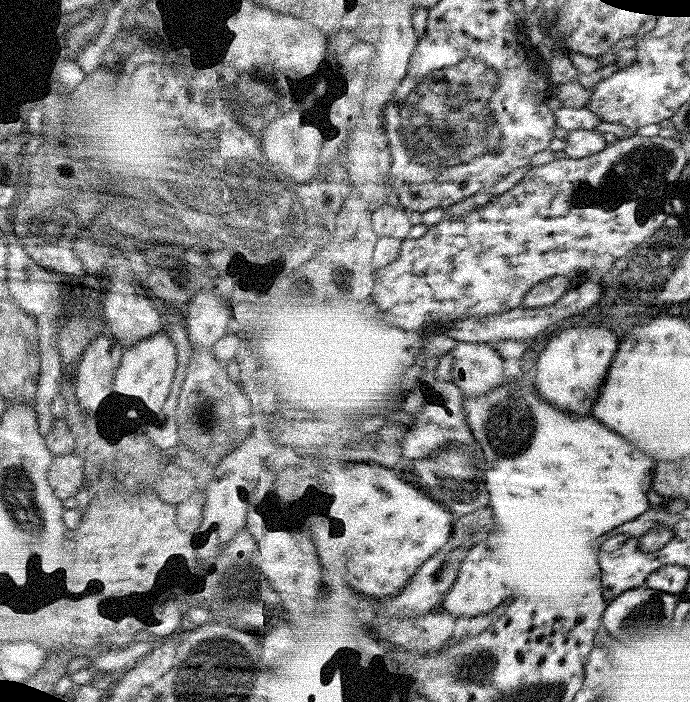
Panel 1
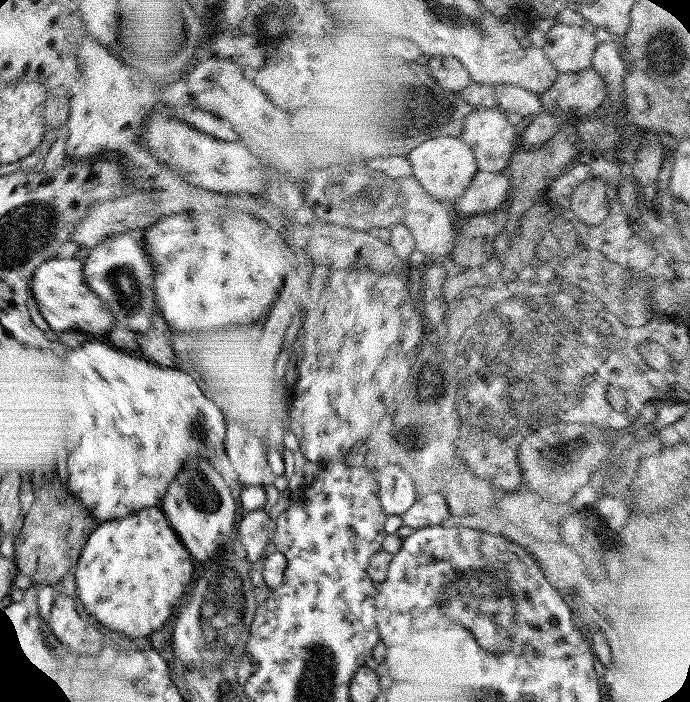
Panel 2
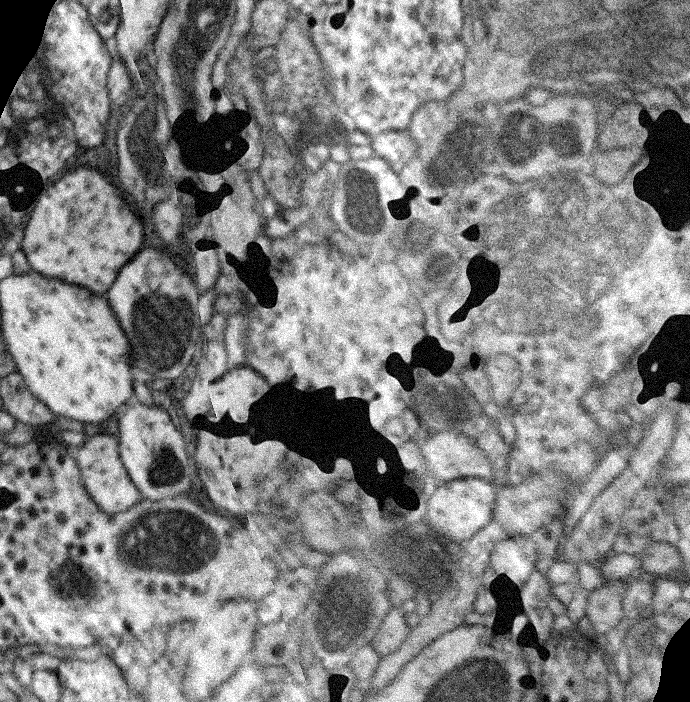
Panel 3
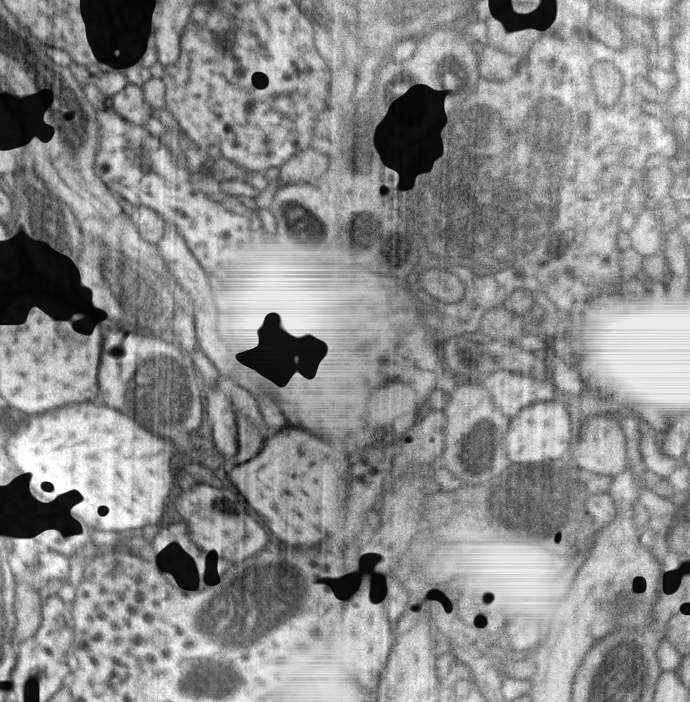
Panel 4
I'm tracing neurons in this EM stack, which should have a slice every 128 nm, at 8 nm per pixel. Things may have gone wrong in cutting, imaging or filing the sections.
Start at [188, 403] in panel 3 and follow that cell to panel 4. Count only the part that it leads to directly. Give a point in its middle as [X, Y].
[220, 410]

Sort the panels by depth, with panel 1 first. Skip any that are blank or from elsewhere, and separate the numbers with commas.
1, 2, 4, 3

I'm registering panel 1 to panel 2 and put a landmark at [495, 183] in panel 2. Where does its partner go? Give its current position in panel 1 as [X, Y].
[122, 330]

